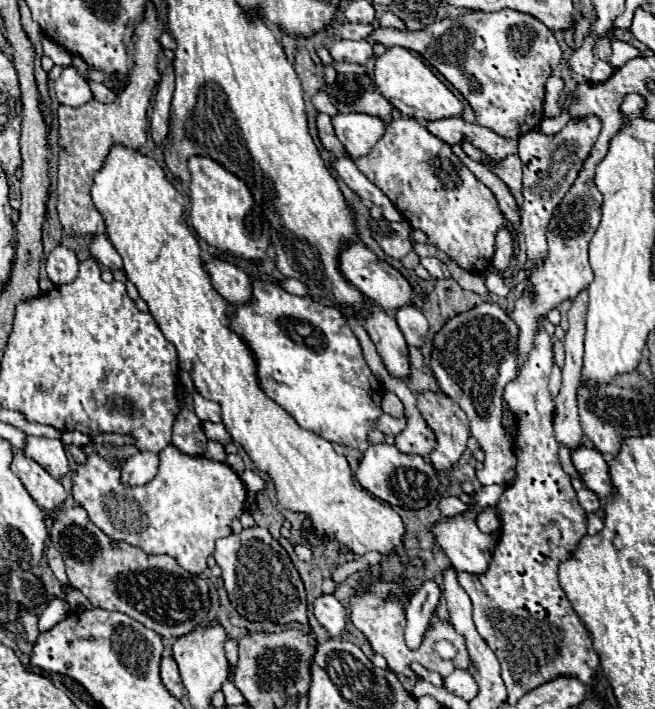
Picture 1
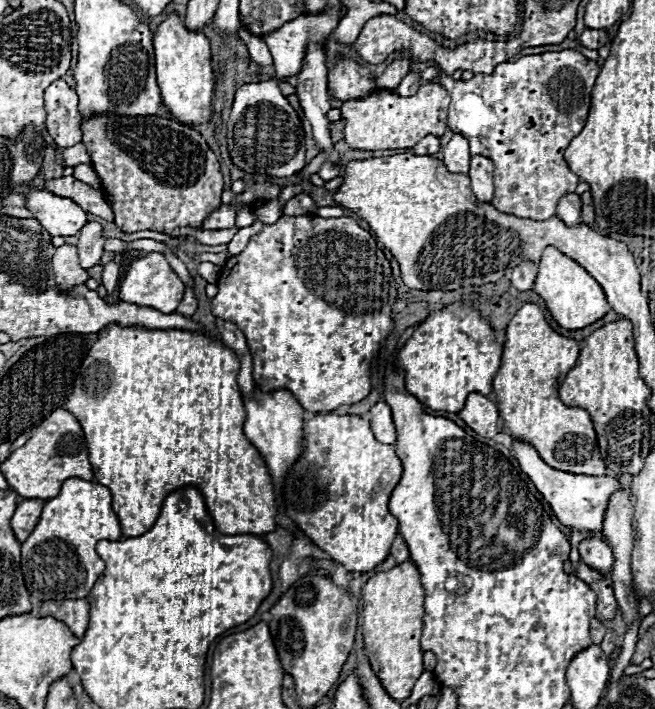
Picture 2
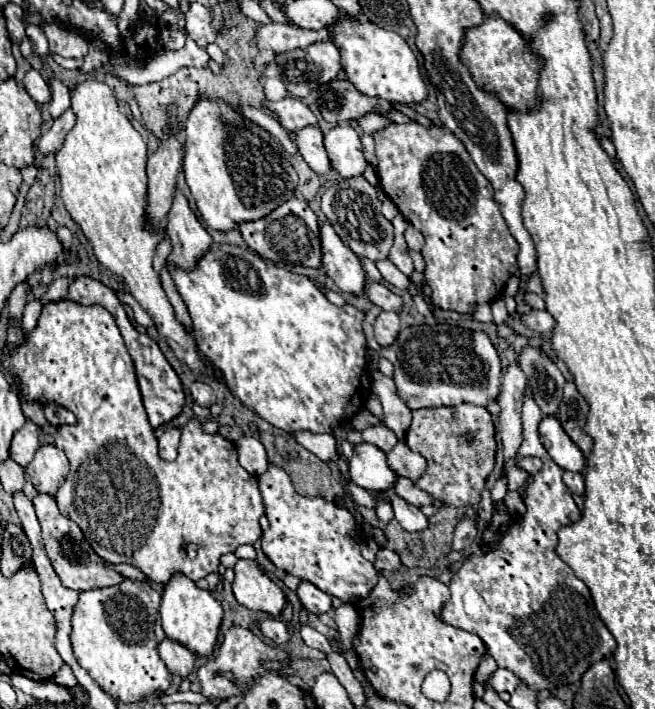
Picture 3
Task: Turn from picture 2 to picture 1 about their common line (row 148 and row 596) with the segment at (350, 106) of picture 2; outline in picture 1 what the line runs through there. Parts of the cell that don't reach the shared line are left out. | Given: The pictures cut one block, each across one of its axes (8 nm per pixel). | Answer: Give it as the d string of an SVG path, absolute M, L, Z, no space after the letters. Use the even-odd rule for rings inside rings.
M376 580L370 584L370 590L362 596L354 596L352 598L352 608L350 608L350 620L352 624L364 632L364 636L370 640L372 648L376 654L384 656L386 662L388 662L388 668L396 674L406 674L406 676L416 676L410 668L412 662L420 662L426 670L432 670L432 672L438 672L442 676L448 676L452 674L456 668L466 668L470 664L470 658L468 658L468 650L466 650L466 644L464 644L464 638L452 628L452 624L448 622L440 622L440 618L432 618L430 620L430 628L420 644L420 648L416 652L408 650L408 646L404 644L404 608L406 608L406 602L398 600L396 596L388 596L388 592L408 592L412 590L412 586L406 586L406 584L386 584L382 580ZM438 640L450 640L452 644L456 644L456 660L440 660L440 656L436 656L434 652L434 642Z

